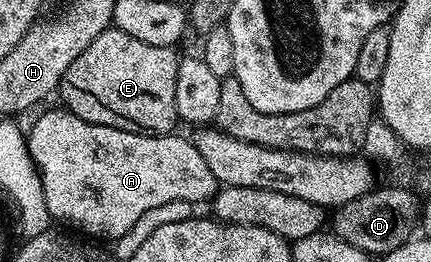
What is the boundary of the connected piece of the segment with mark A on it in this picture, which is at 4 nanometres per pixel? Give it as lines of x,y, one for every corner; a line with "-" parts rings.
63,107
46,110
33,123
32,130
27,130
26,138
28,154
40,175
49,218
53,222
69,221
85,229
92,239
115,239
126,235
126,231
130,231
130,227
134,227
134,223
138,223
146,211
154,211
154,207
179,201
207,202
217,192
217,179
210,167
206,167
206,159
202,159
195,144
189,138
187,141
184,137
176,136
151,137
105,125
91,125

